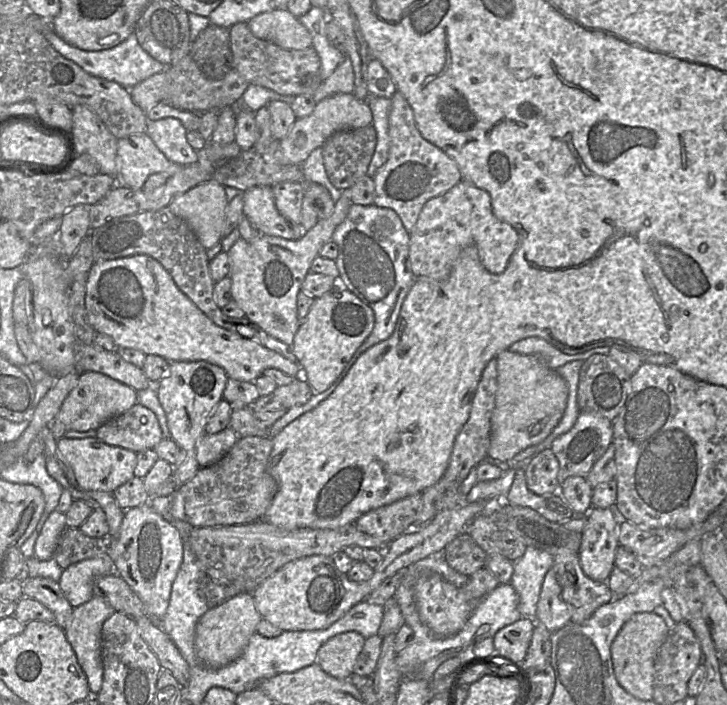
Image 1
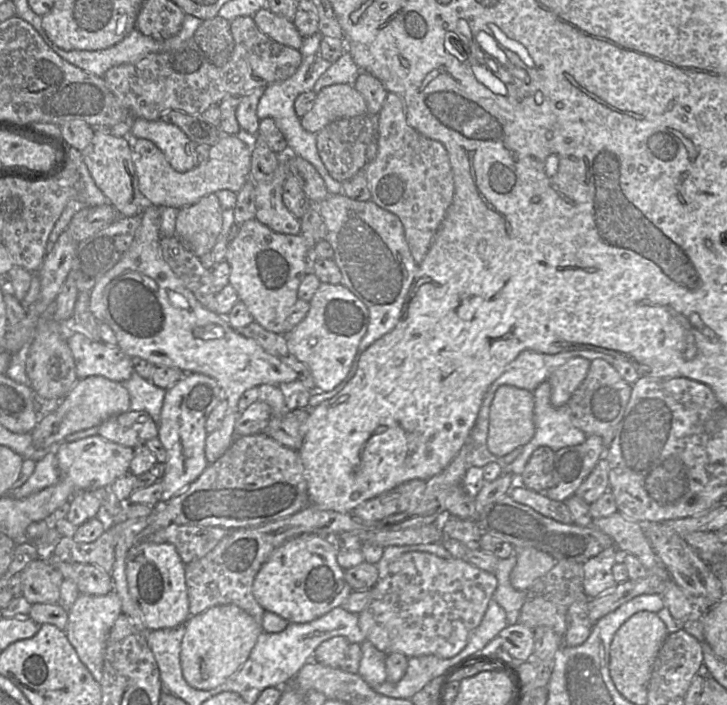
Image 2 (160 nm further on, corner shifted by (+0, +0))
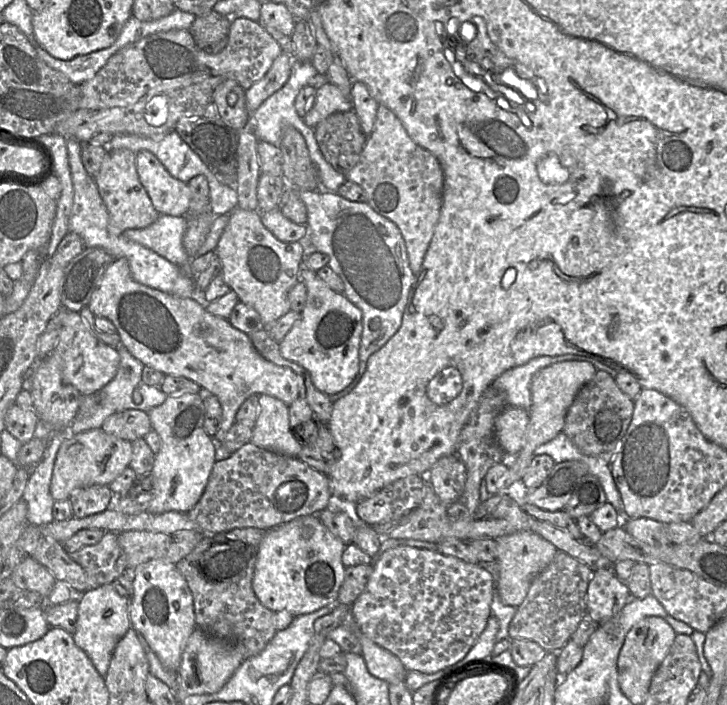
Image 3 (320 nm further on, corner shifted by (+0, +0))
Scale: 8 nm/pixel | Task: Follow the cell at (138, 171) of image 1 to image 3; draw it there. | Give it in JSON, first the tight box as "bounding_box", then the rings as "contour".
{"bounding_box":[136,150,191,215],"contour":[[[147,150],[136,153],[136,168],[141,184],[160,215],[185,215],[191,199],[188,183],[171,176],[159,159]]]}

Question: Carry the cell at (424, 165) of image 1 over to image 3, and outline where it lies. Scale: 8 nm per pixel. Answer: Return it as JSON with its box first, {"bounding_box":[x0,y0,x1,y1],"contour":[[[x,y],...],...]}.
{"bounding_box":[346,105,444,274],"contour":[[[379,105],[372,133],[367,136],[359,161],[346,174],[346,180],[358,184],[365,191],[369,206],[398,227],[406,245],[410,269],[413,274],[418,274],[441,214],[444,183],[443,170],[437,158],[409,137],[390,109]]]}

